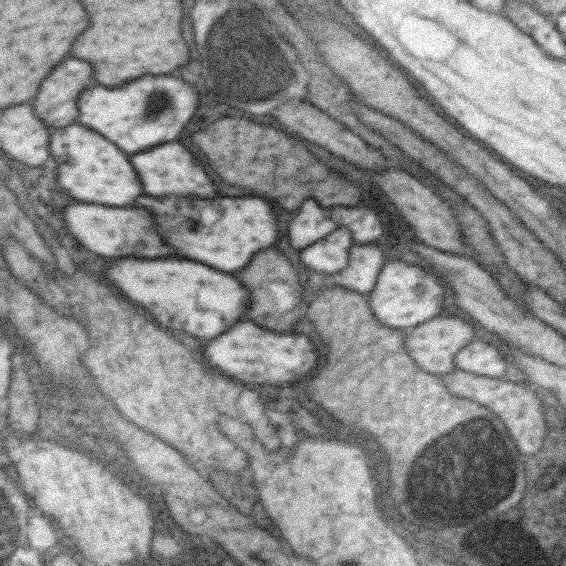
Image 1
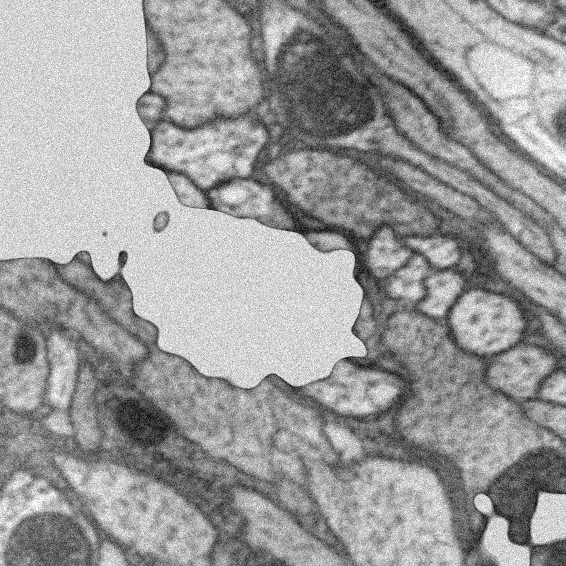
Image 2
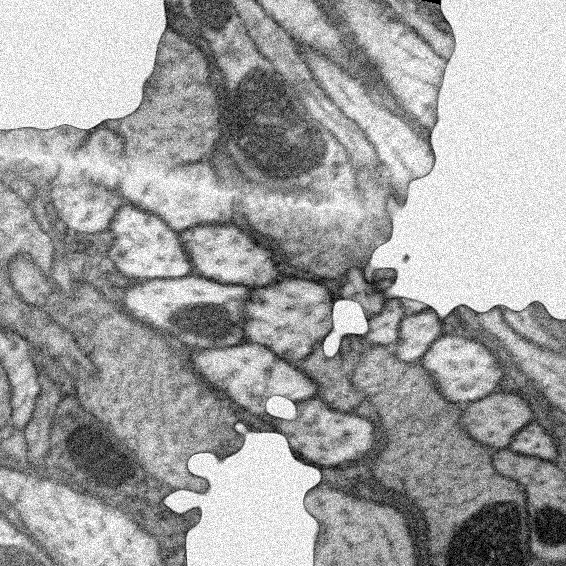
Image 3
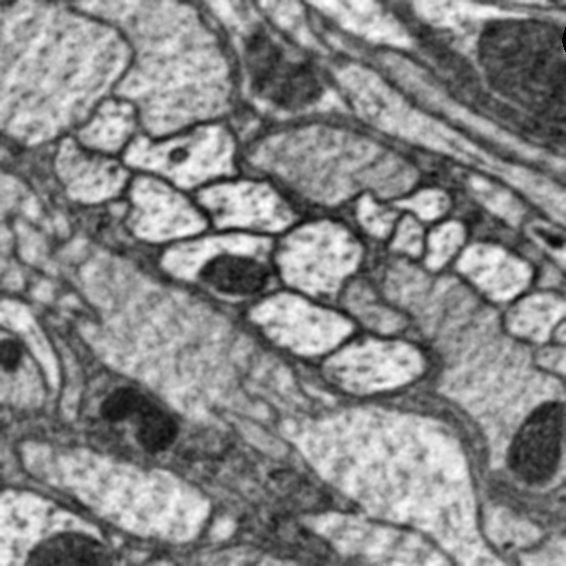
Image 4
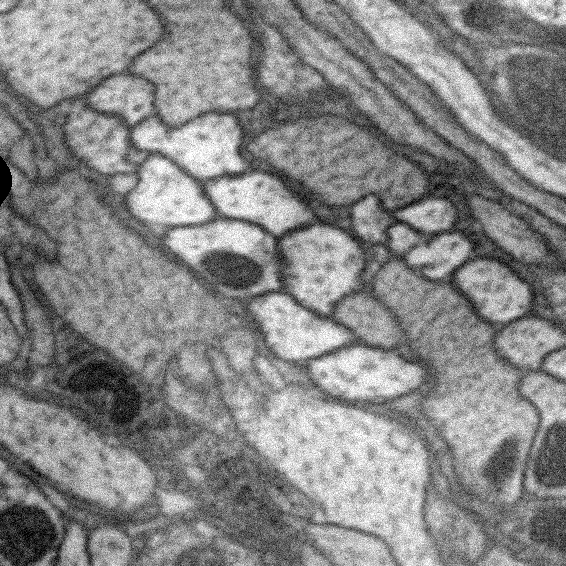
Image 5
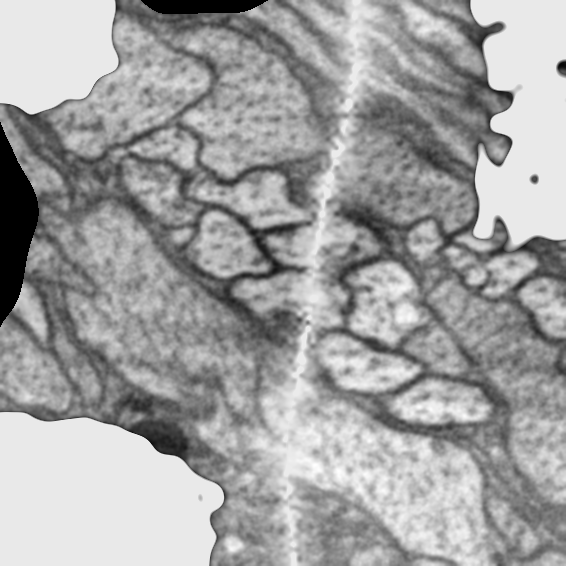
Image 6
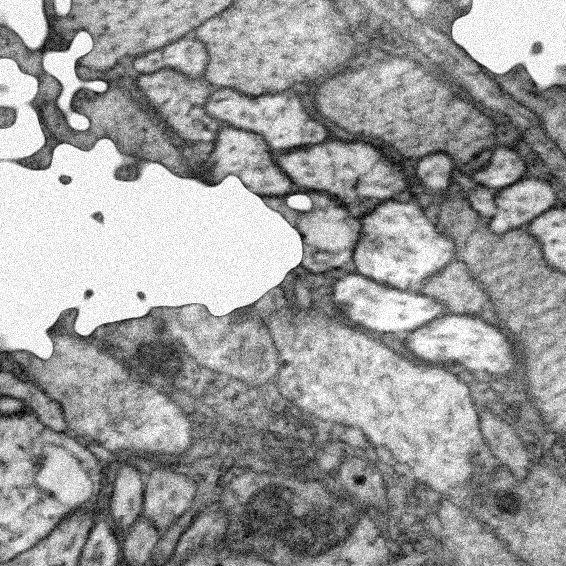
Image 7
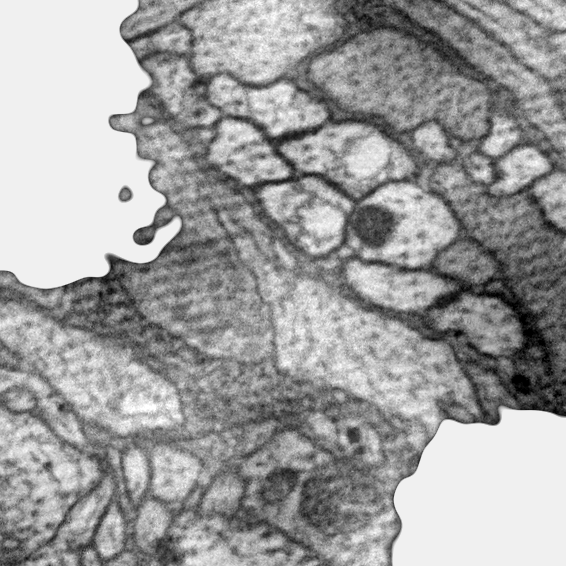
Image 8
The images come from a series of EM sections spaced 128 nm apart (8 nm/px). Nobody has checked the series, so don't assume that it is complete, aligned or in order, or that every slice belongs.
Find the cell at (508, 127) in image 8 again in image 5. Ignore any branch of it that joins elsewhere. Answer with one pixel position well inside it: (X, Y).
(432, 216)

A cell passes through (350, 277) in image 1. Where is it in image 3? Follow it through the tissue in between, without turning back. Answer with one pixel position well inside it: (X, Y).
(417, 332)

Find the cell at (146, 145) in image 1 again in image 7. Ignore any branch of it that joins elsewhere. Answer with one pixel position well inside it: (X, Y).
(281, 119)

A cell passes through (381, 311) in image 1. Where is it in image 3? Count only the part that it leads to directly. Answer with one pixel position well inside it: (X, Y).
(466, 371)

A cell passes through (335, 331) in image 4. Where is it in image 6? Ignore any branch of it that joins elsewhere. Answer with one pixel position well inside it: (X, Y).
(351, 365)

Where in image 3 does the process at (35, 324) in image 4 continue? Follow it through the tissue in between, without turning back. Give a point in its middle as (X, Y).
(13, 352)

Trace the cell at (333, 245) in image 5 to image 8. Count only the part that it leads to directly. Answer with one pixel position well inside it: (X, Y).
(402, 225)

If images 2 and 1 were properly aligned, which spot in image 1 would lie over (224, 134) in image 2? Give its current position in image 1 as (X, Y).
(159, 99)

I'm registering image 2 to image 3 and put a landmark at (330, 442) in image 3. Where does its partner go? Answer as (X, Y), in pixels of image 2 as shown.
(373, 394)

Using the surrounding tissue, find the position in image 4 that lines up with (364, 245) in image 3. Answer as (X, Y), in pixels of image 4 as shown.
(361, 175)

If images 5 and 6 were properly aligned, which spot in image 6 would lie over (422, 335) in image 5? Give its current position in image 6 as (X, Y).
(472, 363)

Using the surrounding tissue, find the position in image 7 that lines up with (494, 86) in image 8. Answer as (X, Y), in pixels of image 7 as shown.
(513, 112)

